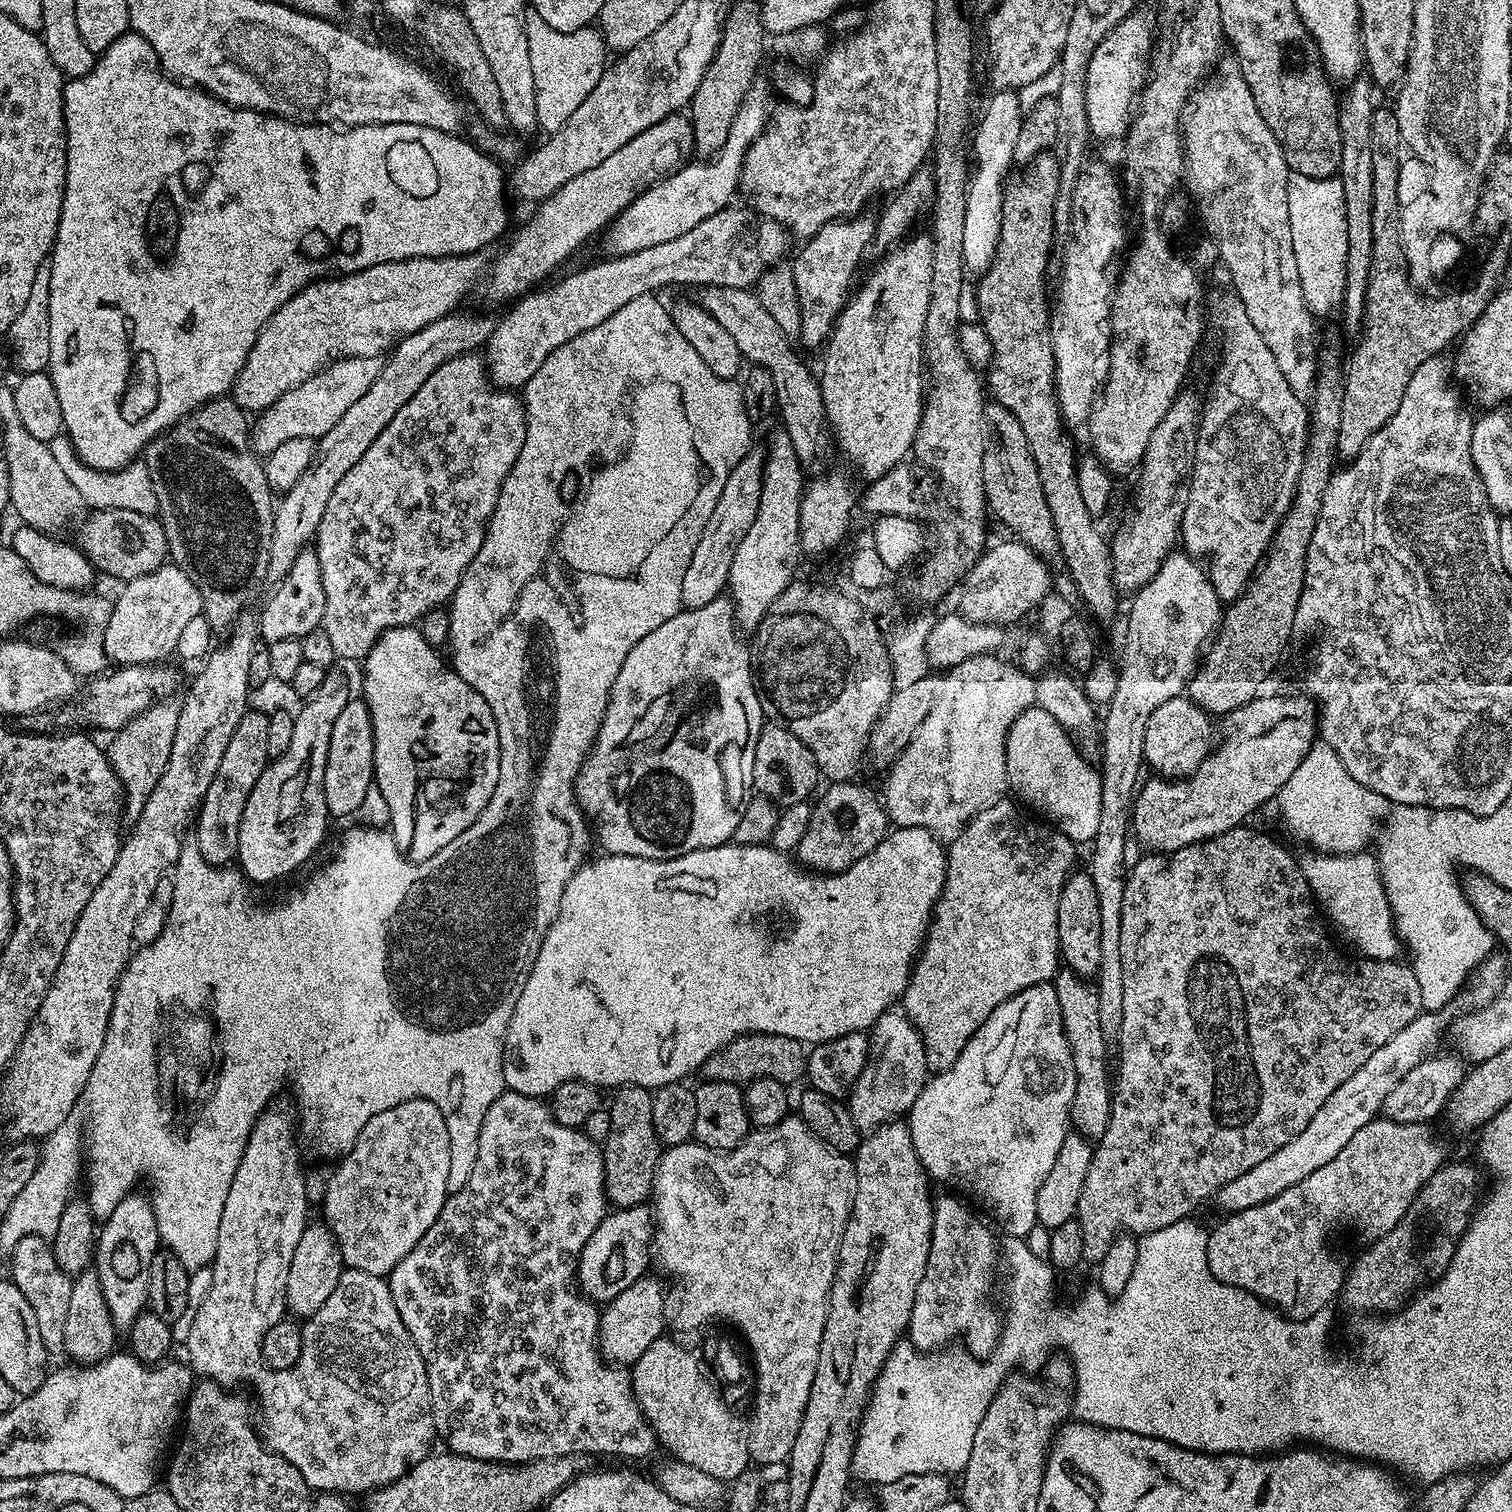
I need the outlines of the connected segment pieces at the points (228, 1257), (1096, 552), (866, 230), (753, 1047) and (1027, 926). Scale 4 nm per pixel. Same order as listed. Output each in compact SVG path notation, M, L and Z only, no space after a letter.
M265 1109L257 1118L227 1191L218 1228L218 1246L210 1266L211 1284L201 1306L196 1308L184 1347L195 1375L227 1388L240 1386L236 1384L242 1382L253 1384L260 1400L262 1424L259 1423L258 1428L265 1447L294 1465L311 1491L364 1494L392 1484L431 1453L437 1434L429 1376L425 1360L394 1306L387 1281L365 1271L364 1304L344 1304L344 1312L340 1312L344 1332L320 1332L320 1336L312 1332L312 1344L306 1344L308 1348L316 1348L316 1352L324 1352L328 1360L320 1360L320 1364L316 1364L316 1360L308 1360L308 1356L316 1356L316 1352L302 1348L300 1353L304 1356L304 1364L300 1364L300 1368L294 1366L274 1371L263 1367L261 1344L267 1330L285 1317L285 1292L289 1284L291 1259L310 1220L306 1172L302 1170L294 1122L286 1113L274 1109Z
M1051 151L1040 152L1033 160L1020 168L1021 172L1009 175L1004 182L1002 198L1002 230L998 234L996 257L979 277L976 284L977 306L980 311L979 323L984 325L986 334L990 334L992 360L986 369L986 388L991 399L1010 410L1018 418L1023 433L1029 442L1034 462L1037 463L1041 486L1050 514L1053 515L1058 542L1063 552L1063 567L1072 576L1078 586L1083 607L1088 607L1100 620L1108 620L1116 612L1118 589L1112 580L1112 557L1110 544L1096 529L1094 514L1086 510L1082 502L1082 490L1078 490L1076 468L1078 451L1064 437L1066 424L1061 419L1057 404L1055 386L1055 356L1049 332L1050 292L1044 289L1044 279L1048 276L1048 259L1052 256L1052 236L1054 237L1054 202L1060 191L1060 160L1052 157Z
M857 214L843 220L831 220L829 224L822 226L822 230L801 243L804 245L801 246L800 253L790 260L794 286L797 287L798 306L801 308L800 344L812 348L819 340L821 343L828 338L853 287L852 275L859 270L864 251L868 244L870 248L875 239L876 220L868 217L868 214Z
M762 1034L736 1036L724 1048L711 1055L700 1069L701 1075L709 1081L747 1084L758 1077L772 1077L788 1086L790 1082L802 1080L807 1073L807 1049L800 1040L780 1034Z
M1005 798L994 802L986 810L982 810L977 816L972 817L960 829L958 838L954 838L947 845L948 865L946 866L944 885L940 896L936 899L936 905L932 907L932 918L928 921L928 933L924 935L924 944L920 947L920 954L916 957L915 964L912 965L912 977L909 978L902 997L902 1011L922 1038L928 1070L932 1074L945 1072L946 1069L954 1066L954 1062L958 1062L958 1054L962 1054L966 1042L970 1042L970 1038L974 1038L974 1034L982 1026L982 1022L986 1022L986 1018L990 1018L992 1011L998 1006L1002 1006L1002 1002L1006 1002L1011 996L1030 986L1051 981L1062 964L1060 943L1058 942L1058 898L1062 894L1062 886L1074 871L1072 863L1076 860L1078 848L1073 840L1056 826L1048 822L1039 824L1038 821L1031 820L1018 805L1011 804L1010 800Z

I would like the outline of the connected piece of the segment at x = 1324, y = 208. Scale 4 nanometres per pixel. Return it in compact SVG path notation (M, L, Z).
M1289 175L1288 209L1290 210L1290 238L1294 244L1294 258L1298 262L1305 304L1316 318L1340 306L1346 286L1346 198L1342 194L1339 175L1326 178Z

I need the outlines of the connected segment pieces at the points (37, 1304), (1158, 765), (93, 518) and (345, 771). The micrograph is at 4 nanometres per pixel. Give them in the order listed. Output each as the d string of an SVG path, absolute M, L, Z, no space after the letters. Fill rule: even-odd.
M27 1236L14 1246L10 1253L12 1260L12 1273L10 1279L13 1284L26 1294L26 1302L30 1302L34 1310L34 1319L38 1322L38 1331L42 1334L42 1346L46 1346L49 1357L59 1357L64 1350L66 1338L66 1313L70 1307L70 1290L73 1277L58 1266L52 1253L52 1245L45 1237Z
M1181 694L1170 698L1170 702L1162 702L1162 706L1158 706L1158 710L1154 710L1154 714L1150 714L1150 722L1144 731L1145 765L1149 769L1152 767L1156 771L1153 773L1164 778L1187 778L1191 776L1192 771L1208 757L1208 753L1214 747L1212 723L1214 723L1213 717L1188 699L1187 695Z
M100 506L92 511L83 517L78 547L97 573L105 572L127 582L158 570L169 559L166 530L155 515L115 506Z
M350 698L346 702L330 734L330 750L326 758L324 793L329 817L352 816L364 804L374 788L374 730L370 710L363 699Z

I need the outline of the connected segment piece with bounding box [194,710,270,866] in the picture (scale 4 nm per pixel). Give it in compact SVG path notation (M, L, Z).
M249 710L244 713L242 722L238 722L238 727L234 730L234 735L230 737L230 743L226 745L226 751L222 754L222 762L218 765L218 774L214 774L214 782L210 782L210 790L206 790L204 801L200 803L194 817L194 832L196 828L194 848L195 851L204 856L207 864L228 866L237 859L238 830L242 826L242 810L246 810L250 790L254 790L258 778L262 778L262 774L270 763L270 757L266 750L268 727L270 727L268 718L269 713L267 711L255 712L255 710Z

